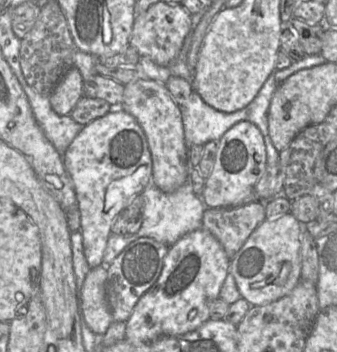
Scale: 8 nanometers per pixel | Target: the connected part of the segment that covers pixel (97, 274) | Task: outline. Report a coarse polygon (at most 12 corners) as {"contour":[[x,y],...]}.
{"contour":[[107,266],[91,268],[81,290],[88,327],[104,335],[113,322]]}

